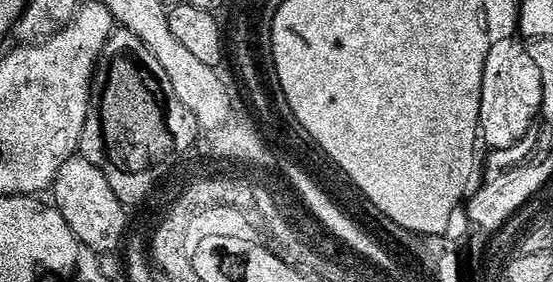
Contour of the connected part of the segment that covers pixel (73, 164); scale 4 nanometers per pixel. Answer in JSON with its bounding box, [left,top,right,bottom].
[53,155,127,255]

